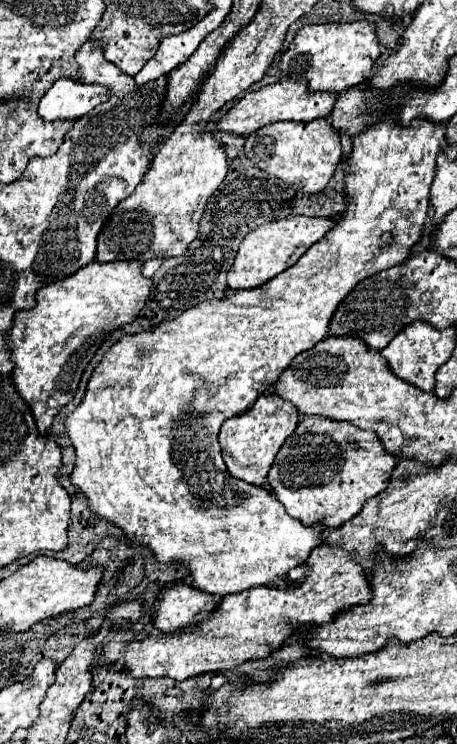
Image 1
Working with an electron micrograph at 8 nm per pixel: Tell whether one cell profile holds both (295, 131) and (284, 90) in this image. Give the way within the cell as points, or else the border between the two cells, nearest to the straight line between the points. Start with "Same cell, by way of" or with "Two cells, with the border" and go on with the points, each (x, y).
Two cells, with the border (244, 138), (257, 132), (261, 127), (265, 127), (265, 125), (279, 121), (309, 122), (318, 118), (327, 118)

